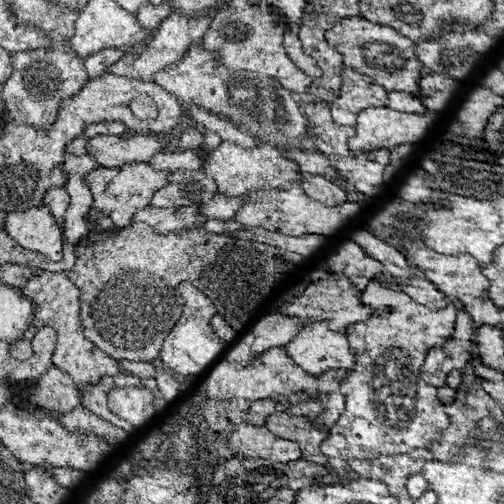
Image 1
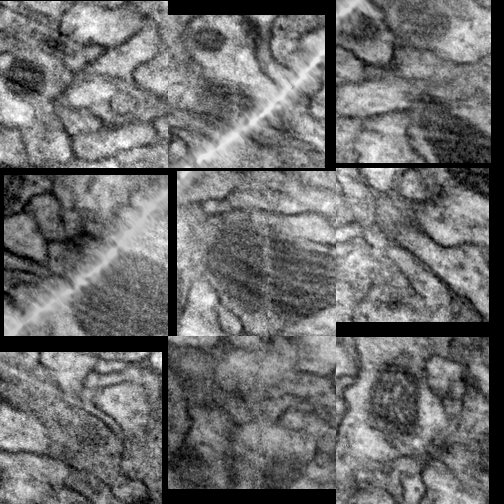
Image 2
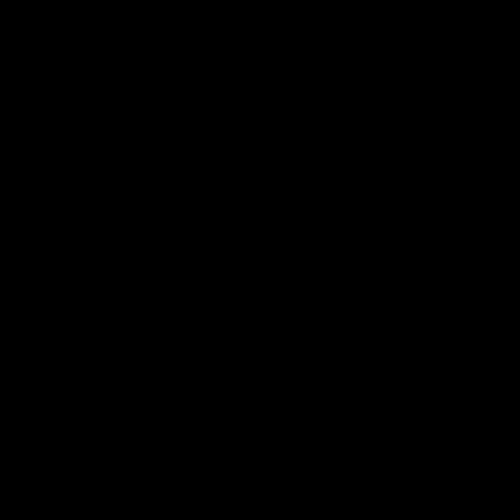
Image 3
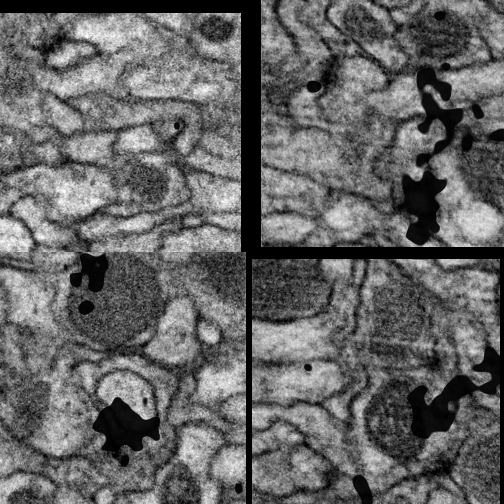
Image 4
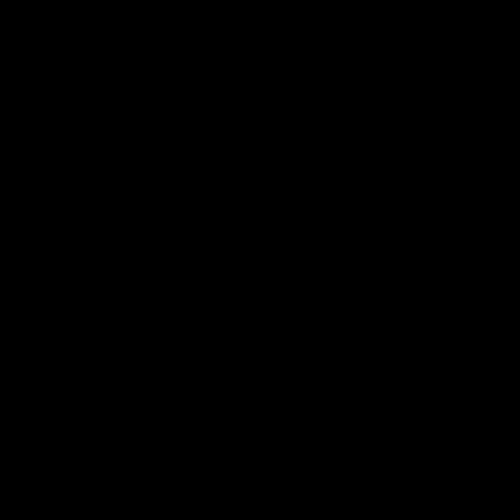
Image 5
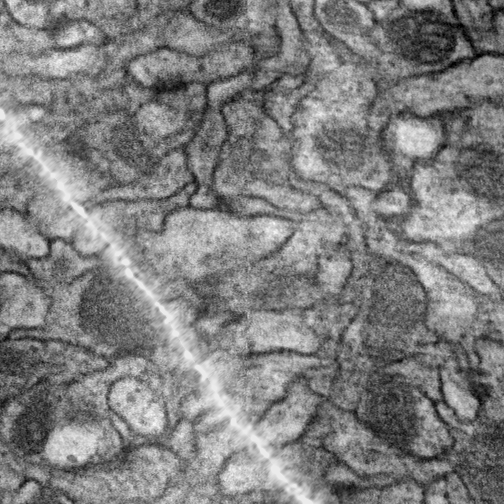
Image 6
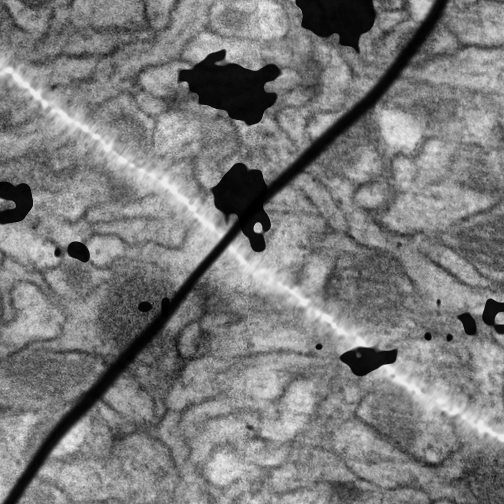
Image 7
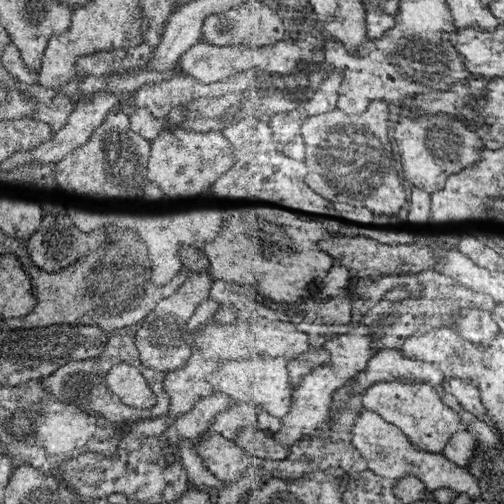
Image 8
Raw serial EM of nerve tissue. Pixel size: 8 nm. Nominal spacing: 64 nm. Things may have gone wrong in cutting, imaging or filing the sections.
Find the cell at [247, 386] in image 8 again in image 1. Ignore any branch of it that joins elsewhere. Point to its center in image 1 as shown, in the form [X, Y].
[319, 350]

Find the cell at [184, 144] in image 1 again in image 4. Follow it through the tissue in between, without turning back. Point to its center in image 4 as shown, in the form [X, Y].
[166, 129]

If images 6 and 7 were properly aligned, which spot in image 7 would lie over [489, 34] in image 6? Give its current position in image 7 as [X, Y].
[475, 25]

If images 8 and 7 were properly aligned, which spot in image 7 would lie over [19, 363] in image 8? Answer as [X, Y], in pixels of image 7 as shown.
[40, 389]

